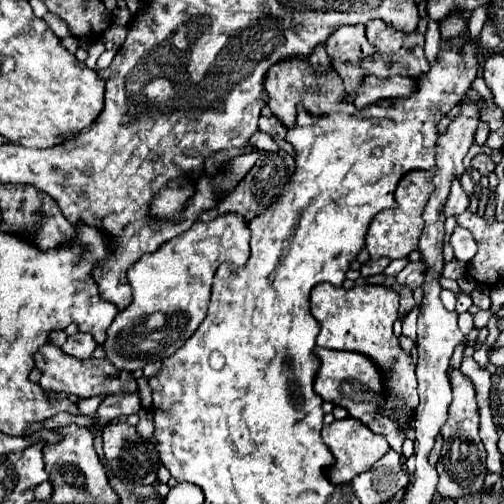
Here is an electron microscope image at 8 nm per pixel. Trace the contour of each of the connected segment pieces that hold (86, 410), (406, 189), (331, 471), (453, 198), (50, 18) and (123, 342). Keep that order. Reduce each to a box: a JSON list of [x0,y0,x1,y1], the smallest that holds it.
[[76,395,106,416],[364,169,434,259],[322,417,390,485],[446,177,470,217],[42,13,70,37],[104,213,250,373]]

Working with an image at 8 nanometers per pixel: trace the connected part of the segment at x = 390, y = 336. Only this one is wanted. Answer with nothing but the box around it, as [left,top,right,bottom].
[310,283,418,439]

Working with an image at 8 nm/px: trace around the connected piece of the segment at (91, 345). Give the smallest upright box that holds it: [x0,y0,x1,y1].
[62,333,96,359]

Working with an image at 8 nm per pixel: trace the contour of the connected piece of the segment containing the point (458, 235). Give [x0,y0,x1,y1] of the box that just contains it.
[450,227,476,263]

